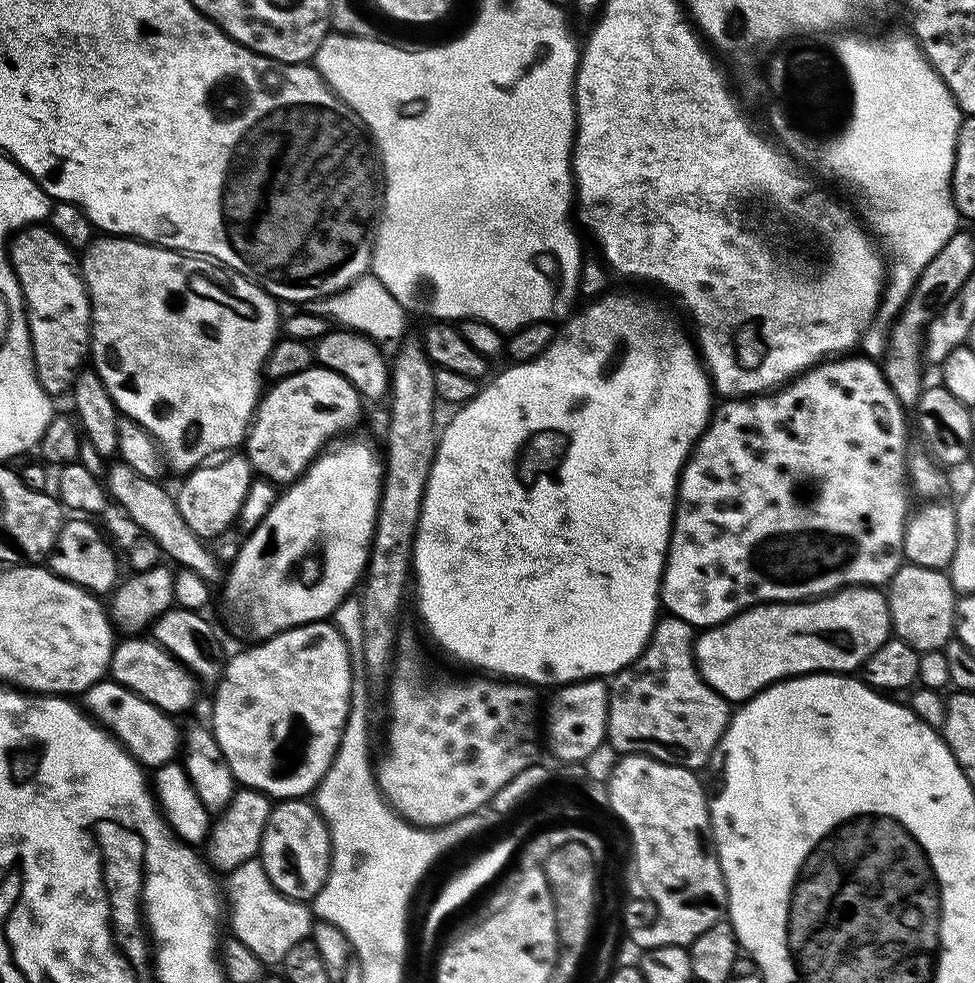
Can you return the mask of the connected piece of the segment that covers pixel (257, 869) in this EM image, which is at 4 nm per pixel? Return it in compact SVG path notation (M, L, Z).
M259 859L248 860L227 873L226 904L232 907L232 928L235 939L244 942L250 951L261 957L282 954L300 940L309 939L314 927L313 909L307 903L290 900L275 888Z

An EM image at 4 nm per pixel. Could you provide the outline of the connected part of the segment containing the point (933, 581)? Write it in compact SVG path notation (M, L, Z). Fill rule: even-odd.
M901 563L886 585L886 595L892 619L892 632L917 652L943 649L944 643L953 639L958 593L953 588L952 577L947 571Z

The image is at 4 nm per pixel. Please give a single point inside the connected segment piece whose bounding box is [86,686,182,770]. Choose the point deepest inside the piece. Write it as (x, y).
(148, 733)

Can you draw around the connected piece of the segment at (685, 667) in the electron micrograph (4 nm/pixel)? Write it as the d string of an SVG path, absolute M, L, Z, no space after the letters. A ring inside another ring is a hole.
M664 614L657 619L656 627L648 640L648 647L633 664L615 673L608 684L607 743L613 744L620 754L649 756L664 764L700 770L709 763L712 751L724 737L730 719L730 704L702 679L696 668L694 629L682 618Z

